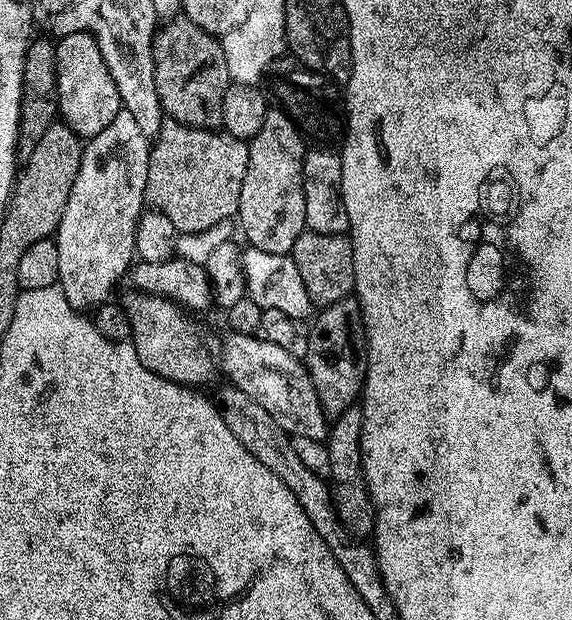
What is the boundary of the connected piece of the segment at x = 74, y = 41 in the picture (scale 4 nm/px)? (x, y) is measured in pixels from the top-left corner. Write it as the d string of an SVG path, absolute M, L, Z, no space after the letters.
M73 32L58 39L59 47L55 50L55 82L53 94L59 100L58 117L80 139L90 140L104 128L113 124L113 116L121 109L117 84L105 68L101 48L97 40L85 32Z

